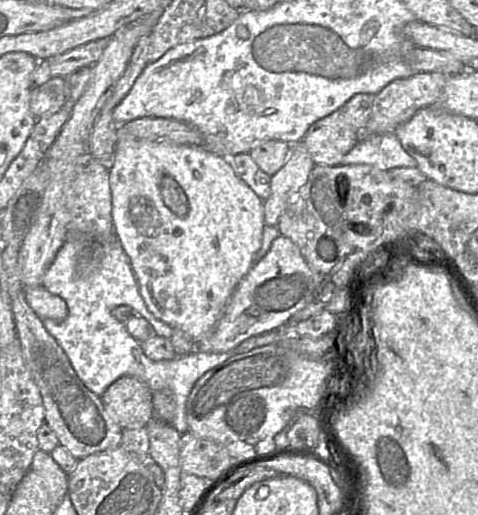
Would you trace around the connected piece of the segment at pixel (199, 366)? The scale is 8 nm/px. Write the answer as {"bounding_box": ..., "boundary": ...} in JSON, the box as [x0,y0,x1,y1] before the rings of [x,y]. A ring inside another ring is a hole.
{"bounding_box":[41,232,231,434],"boundary":[[[115,232],[111,239],[91,241],[89,244],[65,241],[46,270],[42,286],[62,298],[68,307],[64,320],[41,319],[43,326],[62,347],[78,377],[90,391],[101,396],[122,376],[141,380],[152,392],[169,389],[175,401],[170,424],[180,434],[189,431],[185,408],[193,386],[207,371],[226,361],[231,353],[193,352],[163,361],[153,361],[145,355],[140,343],[127,331],[125,323],[112,315],[115,307],[131,307],[152,325],[158,336],[171,339],[173,328],[156,318],[147,308],[129,258]]]}

